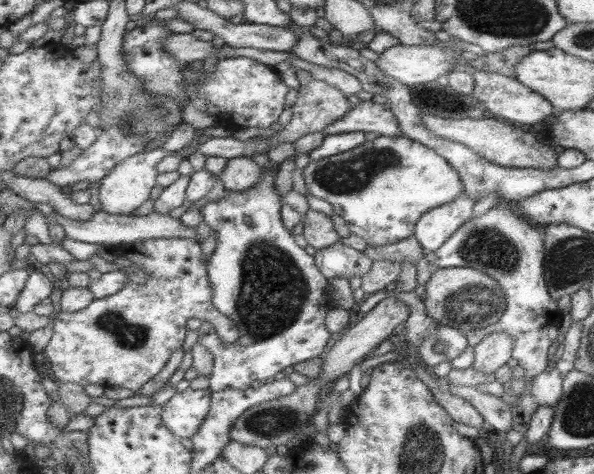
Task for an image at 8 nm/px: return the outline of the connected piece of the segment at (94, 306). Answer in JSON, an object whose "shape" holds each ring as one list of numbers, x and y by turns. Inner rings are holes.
{"shape":[[151,238,147,240,137,241,133,244,123,244,114,245,113,248,107,248,109,252,113,251,115,256,125,258,132,262,130,267,123,269,123,274,125,274,125,280,127,280,127,285,121,289,121,291,114,293,113,295,107,296,106,298,94,299,89,303,86,308,79,310,77,312,61,312,53,319,53,334,51,339,47,343,47,346,43,348,42,354,45,357,46,366,48,369,48,374,57,383,61,382,74,382,84,387,86,384,99,384,103,388,109,388,112,386,118,386,121,388,128,388,129,390,139,390,145,382,148,382,155,376,159,374,159,370,167,364,167,359,171,356,171,353,179,348,181,348,183,340,185,338,185,324,191,320,191,318,197,318,198,321,205,320,209,322,213,329,215,329,215,335,219,337,219,341,225,344,233,344,238,340,239,334,235,324,231,322,227,317,221,315,213,306,211,306,211,285,207,281,207,261,202,260,202,254,200,254,199,243,195,238]]}

